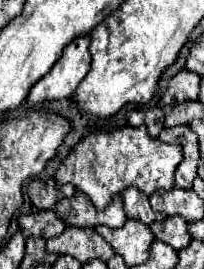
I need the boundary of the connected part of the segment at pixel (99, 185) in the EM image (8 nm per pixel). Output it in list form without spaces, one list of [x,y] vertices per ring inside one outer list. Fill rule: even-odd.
[[[144,125],[140,127],[122,127],[110,133],[90,133],[88,137],[84,137],[82,141],[78,141],[68,157],[60,163],[60,167],[56,169],[56,183],[64,185],[64,183],[72,183],[76,185],[82,193],[86,193],[92,203],[98,209],[104,209],[108,205],[108,201],[112,199],[112,195],[128,189],[128,187],[138,187],[142,193],[152,195],[154,191],[168,191],[174,187],[174,171],[180,165],[182,159],[182,151],[180,145],[176,143],[164,143],[160,139],[152,139],[146,131]]]

